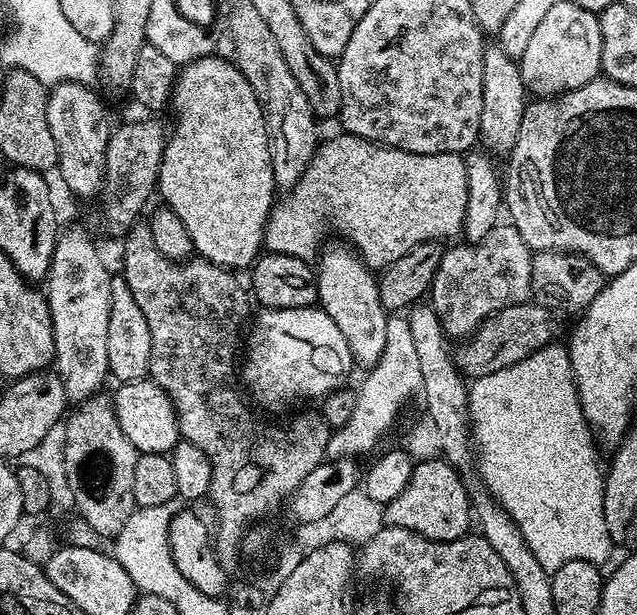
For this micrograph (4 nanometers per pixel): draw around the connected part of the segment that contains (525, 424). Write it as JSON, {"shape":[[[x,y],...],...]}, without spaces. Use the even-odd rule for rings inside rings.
{"shape":[[[553,341],[542,348],[538,348],[527,359],[522,359],[520,363],[513,364],[512,367],[501,368],[500,371],[490,372],[486,376],[477,377],[469,386],[467,395],[467,407],[469,409],[469,426],[472,430],[472,441],[476,446],[476,473],[482,476],[481,484],[485,486],[487,492],[502,506],[502,509],[515,521],[516,527],[520,529],[520,534],[535,555],[537,562],[544,567],[551,575],[564,563],[572,563],[572,559],[584,559],[584,563],[605,566],[605,561],[609,559],[610,552],[616,549],[616,543],[610,537],[608,523],[604,523],[604,465],[598,462],[599,446],[590,424],[584,419],[584,411],[580,407],[580,399],[576,391],[574,372],[571,369],[571,359],[569,348],[565,345],[558,345]]]}

